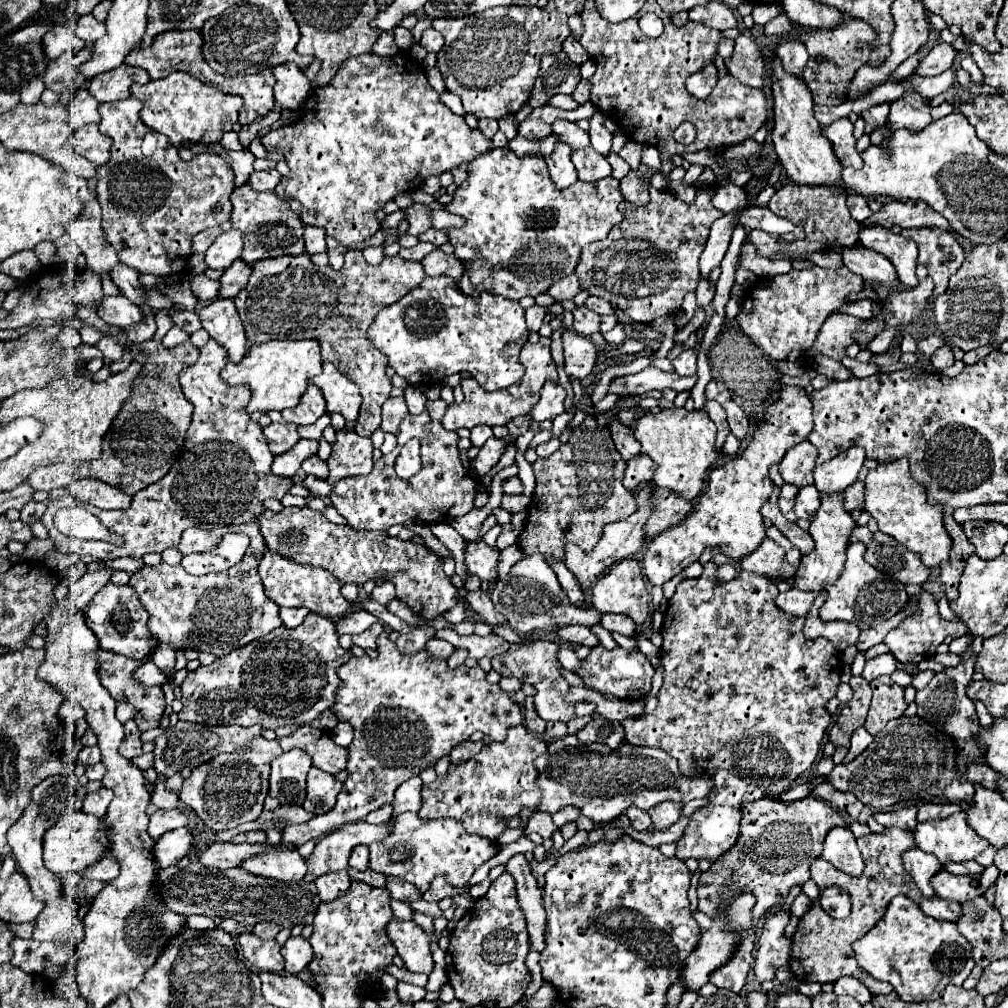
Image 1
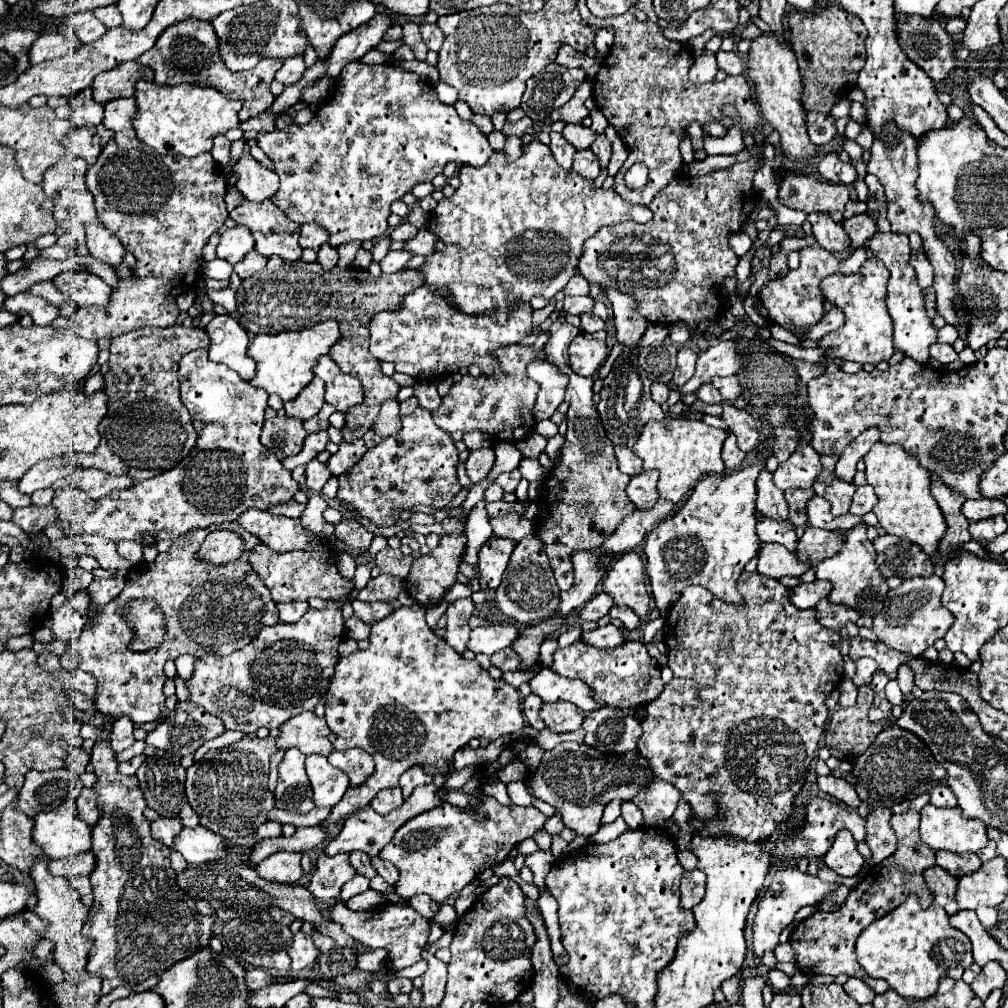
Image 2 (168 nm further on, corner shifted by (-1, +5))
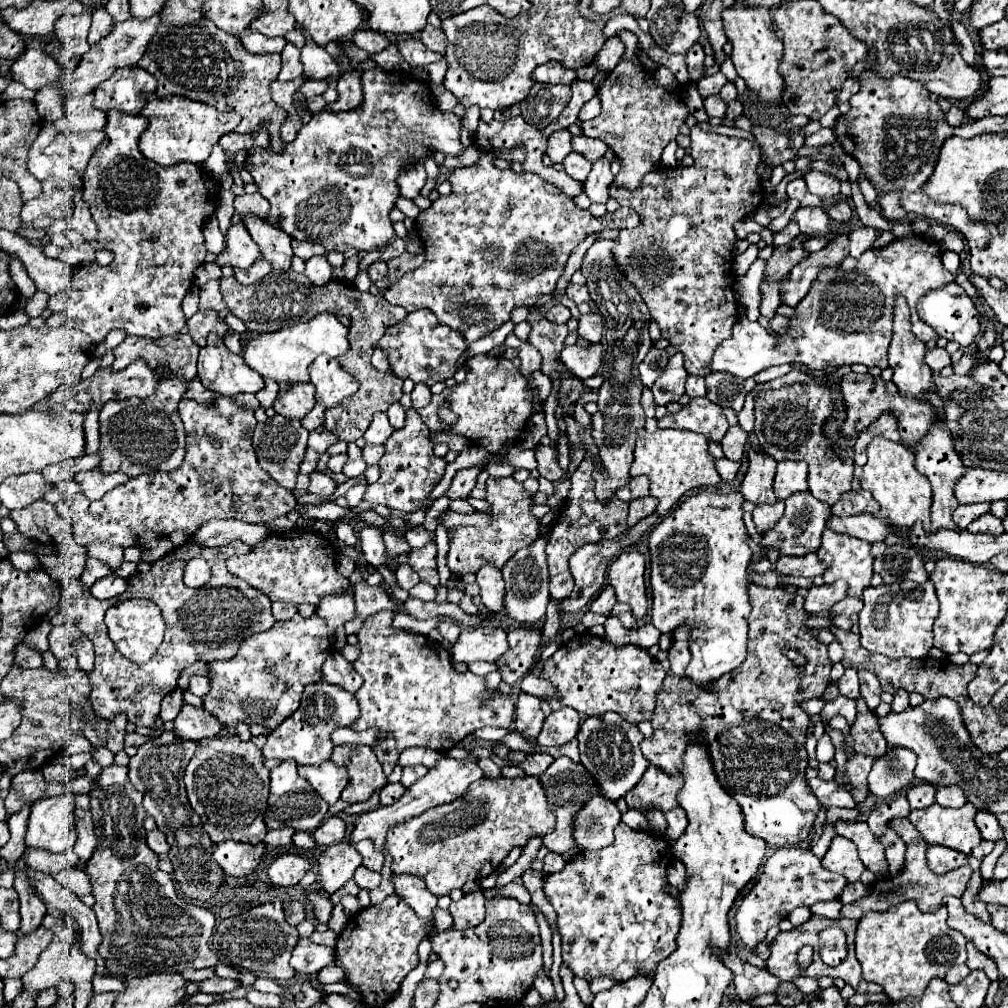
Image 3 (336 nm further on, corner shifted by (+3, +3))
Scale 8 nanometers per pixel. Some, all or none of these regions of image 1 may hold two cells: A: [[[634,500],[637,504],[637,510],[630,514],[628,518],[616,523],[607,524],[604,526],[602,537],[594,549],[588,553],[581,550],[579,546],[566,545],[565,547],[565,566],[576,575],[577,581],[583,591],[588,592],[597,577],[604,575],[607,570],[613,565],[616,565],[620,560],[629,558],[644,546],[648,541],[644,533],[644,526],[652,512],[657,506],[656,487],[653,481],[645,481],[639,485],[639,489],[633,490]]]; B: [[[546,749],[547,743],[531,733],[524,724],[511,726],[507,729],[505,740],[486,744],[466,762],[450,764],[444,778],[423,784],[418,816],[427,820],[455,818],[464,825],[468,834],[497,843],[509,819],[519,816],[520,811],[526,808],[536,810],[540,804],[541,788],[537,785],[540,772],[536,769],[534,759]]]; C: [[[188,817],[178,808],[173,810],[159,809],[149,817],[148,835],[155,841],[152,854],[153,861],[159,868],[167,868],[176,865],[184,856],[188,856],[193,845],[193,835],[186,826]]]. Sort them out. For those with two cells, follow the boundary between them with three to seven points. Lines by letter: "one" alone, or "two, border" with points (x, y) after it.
A: one
B: one
C: two, border (186, 827), (179, 826), (169, 829), (154, 840)

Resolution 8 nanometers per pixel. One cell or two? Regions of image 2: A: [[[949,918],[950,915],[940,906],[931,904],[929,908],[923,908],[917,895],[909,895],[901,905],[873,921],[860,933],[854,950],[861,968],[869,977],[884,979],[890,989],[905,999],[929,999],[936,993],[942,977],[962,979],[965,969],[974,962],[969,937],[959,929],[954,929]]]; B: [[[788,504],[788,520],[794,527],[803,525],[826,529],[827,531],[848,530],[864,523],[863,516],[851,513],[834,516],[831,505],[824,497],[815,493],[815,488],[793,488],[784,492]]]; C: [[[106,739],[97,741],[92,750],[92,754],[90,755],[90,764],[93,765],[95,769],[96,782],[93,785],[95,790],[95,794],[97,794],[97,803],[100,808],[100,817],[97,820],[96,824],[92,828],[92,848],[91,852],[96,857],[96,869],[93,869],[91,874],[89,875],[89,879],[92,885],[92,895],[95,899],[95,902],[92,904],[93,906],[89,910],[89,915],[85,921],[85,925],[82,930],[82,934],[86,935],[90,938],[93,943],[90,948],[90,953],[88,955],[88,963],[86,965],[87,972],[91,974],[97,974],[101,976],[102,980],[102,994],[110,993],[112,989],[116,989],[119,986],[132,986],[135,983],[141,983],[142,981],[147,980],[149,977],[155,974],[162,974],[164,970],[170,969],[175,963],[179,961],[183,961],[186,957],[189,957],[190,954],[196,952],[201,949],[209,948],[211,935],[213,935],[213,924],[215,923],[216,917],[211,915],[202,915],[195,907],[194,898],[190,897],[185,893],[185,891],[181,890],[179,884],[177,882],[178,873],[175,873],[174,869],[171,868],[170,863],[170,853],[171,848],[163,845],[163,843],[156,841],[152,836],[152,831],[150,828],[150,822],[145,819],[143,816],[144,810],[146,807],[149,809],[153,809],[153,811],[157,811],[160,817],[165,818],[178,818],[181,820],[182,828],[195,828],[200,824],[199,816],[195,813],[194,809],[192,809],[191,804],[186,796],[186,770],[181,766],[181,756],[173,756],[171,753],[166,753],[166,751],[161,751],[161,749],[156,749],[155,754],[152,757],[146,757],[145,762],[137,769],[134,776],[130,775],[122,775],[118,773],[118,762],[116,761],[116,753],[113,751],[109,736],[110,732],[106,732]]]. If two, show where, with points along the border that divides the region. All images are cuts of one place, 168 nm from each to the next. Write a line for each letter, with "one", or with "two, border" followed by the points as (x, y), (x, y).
A: one
B: two, border (816, 494), (805, 505), (805, 515), (808, 524)
C: two, border (134, 776), (138, 780), (139, 790), (147, 806)

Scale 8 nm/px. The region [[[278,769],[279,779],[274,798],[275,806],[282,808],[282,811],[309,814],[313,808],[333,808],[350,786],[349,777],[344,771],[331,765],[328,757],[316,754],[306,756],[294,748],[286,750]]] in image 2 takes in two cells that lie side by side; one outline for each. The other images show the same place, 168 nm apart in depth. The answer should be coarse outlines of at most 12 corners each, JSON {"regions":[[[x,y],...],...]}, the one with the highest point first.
{"regions":[[[291,748],[278,766],[275,806],[316,808],[306,755]],[[328,757],[304,764],[316,808],[333,808],[350,786]]]}

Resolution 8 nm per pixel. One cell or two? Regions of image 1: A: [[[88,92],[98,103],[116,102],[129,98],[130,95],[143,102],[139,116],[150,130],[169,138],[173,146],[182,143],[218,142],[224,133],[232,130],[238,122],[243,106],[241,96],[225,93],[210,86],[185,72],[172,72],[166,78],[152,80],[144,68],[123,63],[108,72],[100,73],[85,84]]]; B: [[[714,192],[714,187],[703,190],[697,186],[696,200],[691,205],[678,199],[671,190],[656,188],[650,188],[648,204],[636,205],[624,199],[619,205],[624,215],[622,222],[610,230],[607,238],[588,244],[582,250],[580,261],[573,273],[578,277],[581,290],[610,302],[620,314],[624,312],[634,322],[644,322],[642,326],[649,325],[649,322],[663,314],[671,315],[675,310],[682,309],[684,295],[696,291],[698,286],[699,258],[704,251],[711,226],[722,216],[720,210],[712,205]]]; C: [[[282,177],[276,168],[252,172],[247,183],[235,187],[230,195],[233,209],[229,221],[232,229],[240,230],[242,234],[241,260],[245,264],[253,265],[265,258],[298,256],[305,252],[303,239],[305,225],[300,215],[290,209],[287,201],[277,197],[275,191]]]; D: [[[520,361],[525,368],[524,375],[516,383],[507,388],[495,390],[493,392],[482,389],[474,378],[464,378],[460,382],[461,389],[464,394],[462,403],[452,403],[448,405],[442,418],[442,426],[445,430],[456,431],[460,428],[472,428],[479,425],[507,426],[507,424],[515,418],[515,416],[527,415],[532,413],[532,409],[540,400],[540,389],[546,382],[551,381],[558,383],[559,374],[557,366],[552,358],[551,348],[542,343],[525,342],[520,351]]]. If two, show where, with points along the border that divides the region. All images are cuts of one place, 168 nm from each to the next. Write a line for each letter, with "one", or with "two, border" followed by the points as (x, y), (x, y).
A: two, border (150, 78), (145, 83), (135, 82), (129, 88), (131, 94)
B: one
C: two, border (246, 184), (253, 189), (269, 189), (274, 191)
D: one

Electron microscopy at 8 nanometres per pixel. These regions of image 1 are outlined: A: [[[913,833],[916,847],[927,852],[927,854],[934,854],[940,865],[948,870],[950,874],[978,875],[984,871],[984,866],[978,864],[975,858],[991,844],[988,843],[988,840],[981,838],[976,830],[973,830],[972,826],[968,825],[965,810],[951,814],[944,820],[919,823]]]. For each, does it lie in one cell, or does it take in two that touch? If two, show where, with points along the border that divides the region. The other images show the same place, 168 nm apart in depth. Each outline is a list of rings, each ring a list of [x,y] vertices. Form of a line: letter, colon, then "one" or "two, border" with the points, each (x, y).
A: two, border (974, 859), (950, 861), (943, 866)

